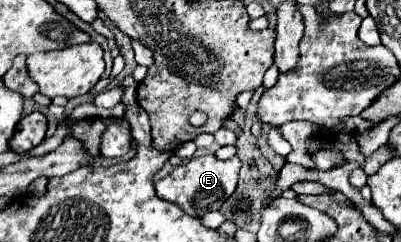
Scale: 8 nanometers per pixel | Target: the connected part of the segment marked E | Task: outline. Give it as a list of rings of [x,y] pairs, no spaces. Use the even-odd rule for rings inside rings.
[[[216,155],[192,157],[186,165],[178,165],[168,177],[154,183],[156,195],[164,201],[176,203],[182,211],[186,211],[192,217],[202,217],[208,211],[218,211],[222,203],[234,193],[240,165],[242,163],[238,157],[232,157],[228,161],[220,161]]]

